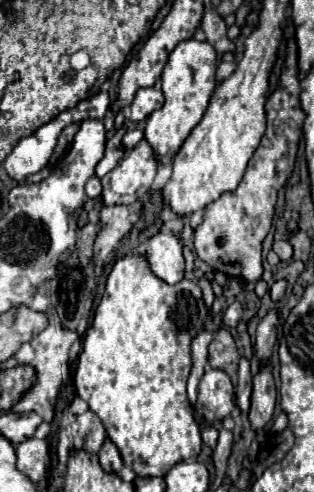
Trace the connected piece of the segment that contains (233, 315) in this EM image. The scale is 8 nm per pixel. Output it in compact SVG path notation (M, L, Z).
M234 301L234 303L230 303L228 309L224 311L222 323L224 323L228 329L232 329L232 327L236 327L236 323L240 321L240 317L242 317L242 303L240 303L240 301Z

